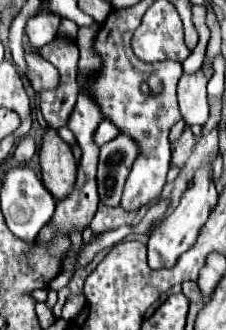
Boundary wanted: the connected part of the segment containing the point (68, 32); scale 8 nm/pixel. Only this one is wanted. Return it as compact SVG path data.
M63 20L59 26L59 34L57 38L65 38L65 40L75 40L77 38L77 24L71 20Z

